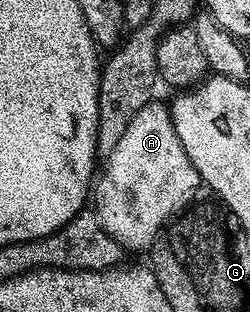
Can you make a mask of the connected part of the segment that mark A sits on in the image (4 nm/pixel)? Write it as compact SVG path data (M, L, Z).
M153 99L135 114L117 141L117 146L105 159L104 165L105 171L103 175L100 174L93 191L95 212L102 229L124 250L130 252L144 252L151 248L167 221L194 200L194 193L201 185L198 171L177 139L170 108L164 102L159 102L159 99Z

